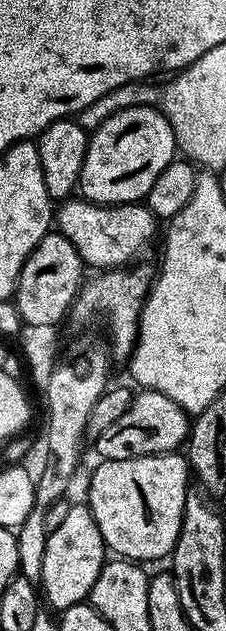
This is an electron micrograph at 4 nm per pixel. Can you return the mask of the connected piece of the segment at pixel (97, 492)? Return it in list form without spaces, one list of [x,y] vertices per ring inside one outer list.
[[[182,454],[104,459],[92,473],[85,498],[108,552],[132,561],[164,559],[175,549],[187,500],[189,464]]]

